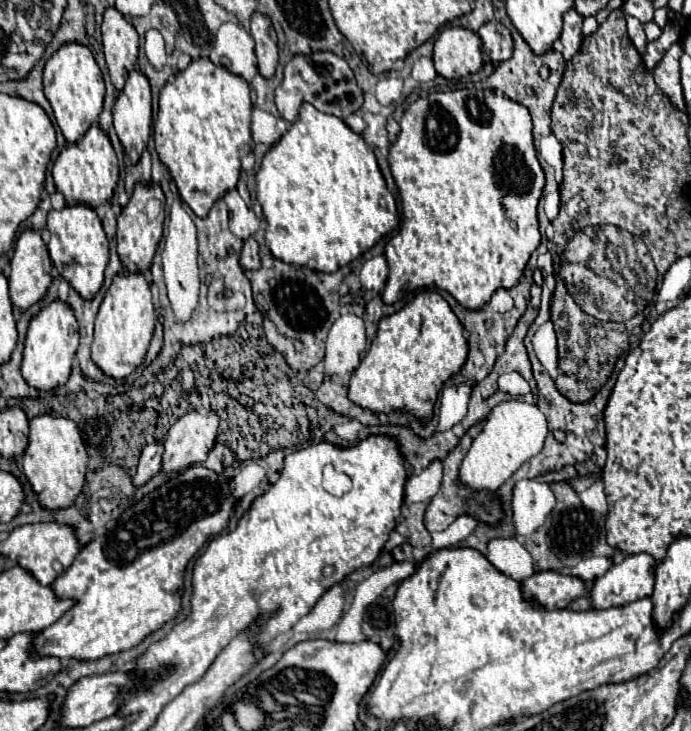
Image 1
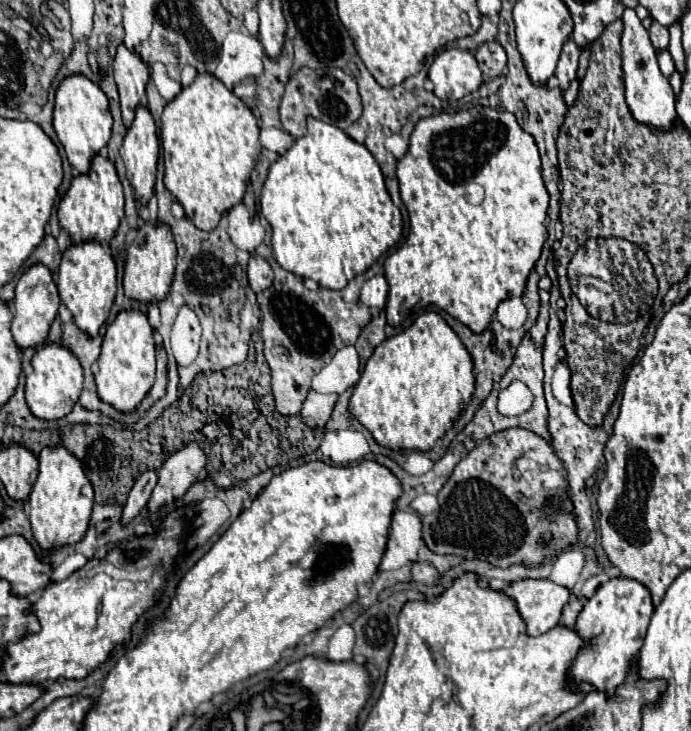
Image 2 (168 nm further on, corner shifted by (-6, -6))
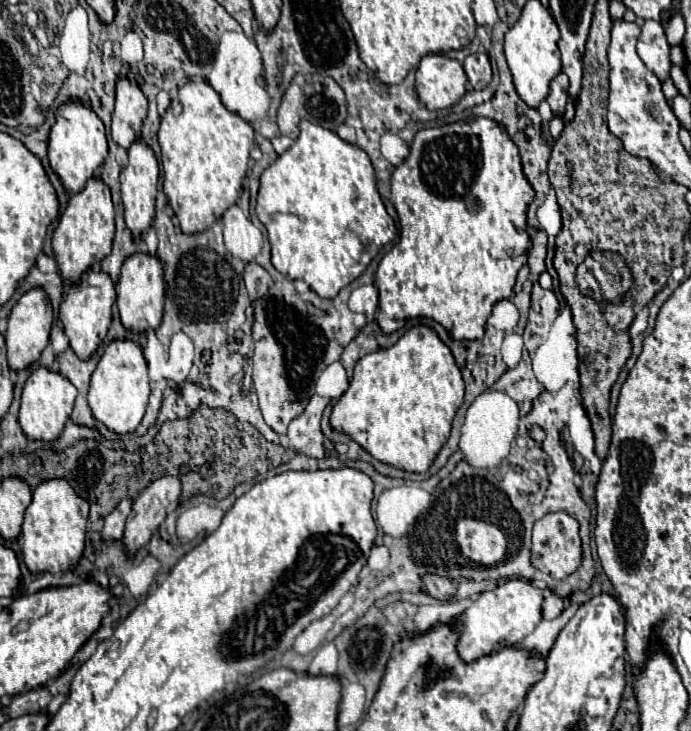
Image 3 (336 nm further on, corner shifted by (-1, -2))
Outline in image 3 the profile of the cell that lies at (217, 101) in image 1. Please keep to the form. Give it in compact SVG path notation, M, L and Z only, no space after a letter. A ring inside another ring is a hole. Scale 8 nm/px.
M207 81L185 83L175 99L183 109L177 111L171 99L159 127L163 191L183 233L201 233L237 203L249 167L249 153L255 147L255 131L223 105L219 93Z

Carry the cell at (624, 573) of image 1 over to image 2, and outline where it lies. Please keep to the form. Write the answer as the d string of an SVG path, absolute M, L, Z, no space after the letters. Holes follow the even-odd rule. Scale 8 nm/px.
M614 577L600 585L594 597L584 603L584 609L574 625L574 631L584 639L584 647L578 649L578 655L568 669L572 685L590 683L596 691L604 691L608 697L612 697L616 687L626 681L630 665L644 643L652 611L652 599L642 583Z

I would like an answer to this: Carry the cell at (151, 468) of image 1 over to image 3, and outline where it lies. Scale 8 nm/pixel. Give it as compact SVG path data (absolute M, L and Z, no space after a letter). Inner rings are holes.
M127 497L123 499L103 521L103 531L101 531L101 537L105 541L119 541L123 537L123 531L125 531L125 521L127 521L127 515L133 507L133 499Z

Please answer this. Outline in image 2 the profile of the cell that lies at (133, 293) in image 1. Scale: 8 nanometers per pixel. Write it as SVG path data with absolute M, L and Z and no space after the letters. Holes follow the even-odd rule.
M140 311L118 313L114 323L108 325L102 341L102 353L98 359L98 373L96 373L98 399L122 413L132 413L154 385L154 371L156 371L154 357L156 357L154 331L148 323L148 317Z

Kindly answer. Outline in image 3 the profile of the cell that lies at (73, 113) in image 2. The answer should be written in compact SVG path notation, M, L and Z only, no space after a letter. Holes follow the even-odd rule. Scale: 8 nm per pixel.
M71 99L63 103L57 109L55 125L51 127L51 135L49 135L49 161L51 161L51 167L59 173L63 187L69 193L81 191L87 179L95 175L105 155L107 155L105 125L99 119L99 115L93 111L93 107L79 99Z

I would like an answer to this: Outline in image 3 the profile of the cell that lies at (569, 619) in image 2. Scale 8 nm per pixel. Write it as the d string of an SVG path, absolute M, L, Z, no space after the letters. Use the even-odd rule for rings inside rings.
M547 591L545 603L543 603L543 619L555 619L563 613L565 603L561 597L557 597L553 591Z

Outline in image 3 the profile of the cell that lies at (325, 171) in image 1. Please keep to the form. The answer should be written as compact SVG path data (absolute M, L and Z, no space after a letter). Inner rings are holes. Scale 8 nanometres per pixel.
M307 119L299 123L299 129L299 139L261 175L257 217L269 233L271 261L275 269L289 279L303 279L317 295L331 299L367 269L385 243L397 237L397 227L379 197L375 171L365 151L343 141L331 129L313 125Z

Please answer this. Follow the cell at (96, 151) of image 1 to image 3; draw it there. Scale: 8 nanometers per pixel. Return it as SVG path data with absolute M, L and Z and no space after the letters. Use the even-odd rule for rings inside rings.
M91 177L83 191L73 193L65 213L53 231L53 257L59 263L59 271L65 283L75 283L83 271L97 267L97 263L111 253L115 237L115 211L109 187L99 179Z

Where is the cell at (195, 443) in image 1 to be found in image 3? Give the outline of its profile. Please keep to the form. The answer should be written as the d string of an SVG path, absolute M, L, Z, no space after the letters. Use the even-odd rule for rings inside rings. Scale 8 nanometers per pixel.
M175 475L155 479L139 493L127 517L123 535L123 541L131 553L149 543L153 531L165 521L167 507L179 501L179 497L181 497L181 479Z

